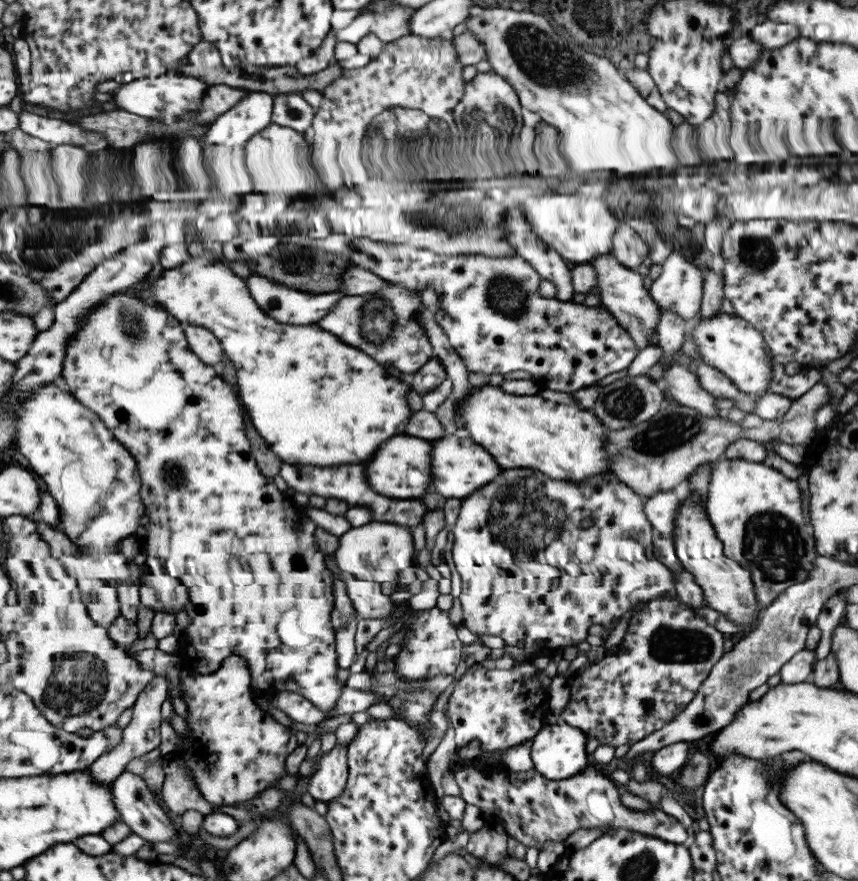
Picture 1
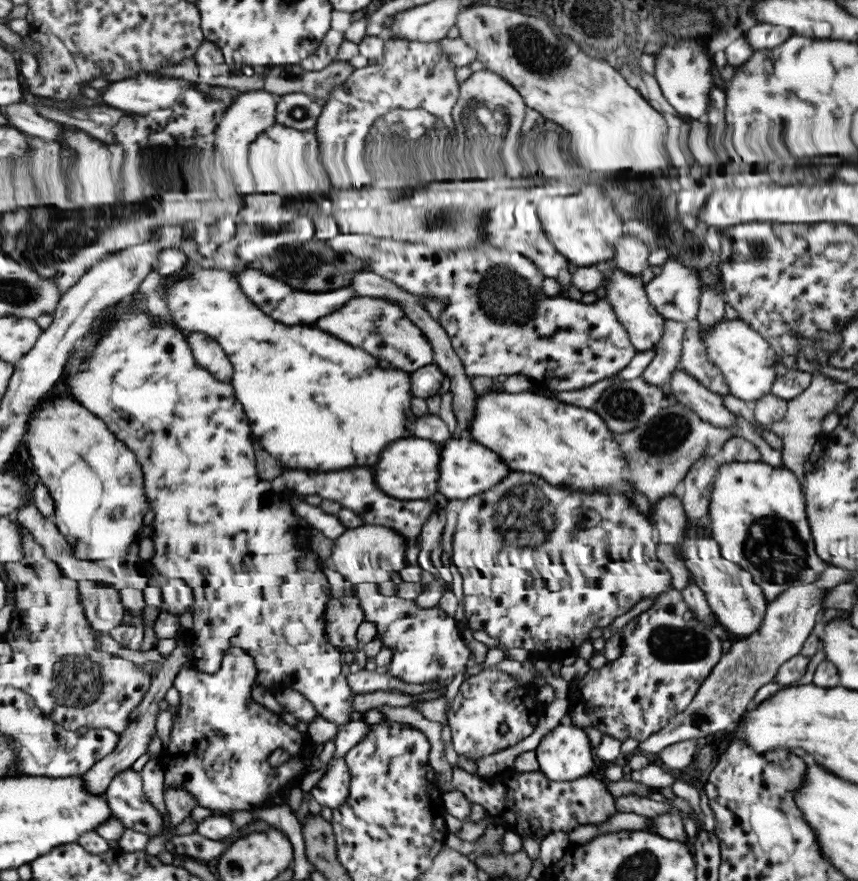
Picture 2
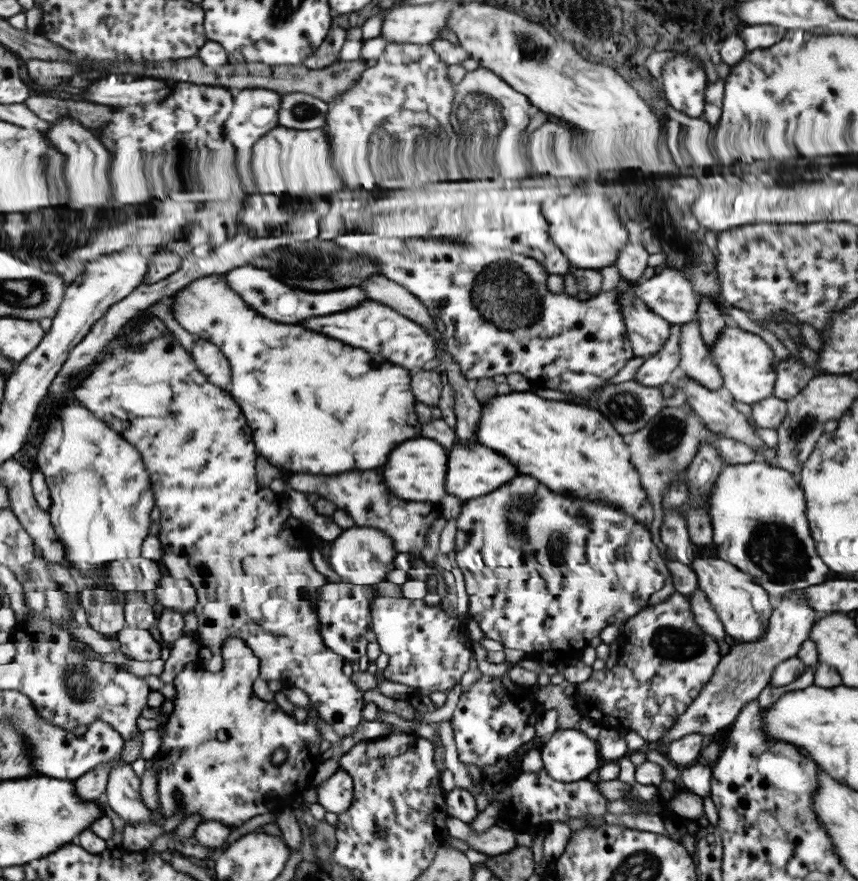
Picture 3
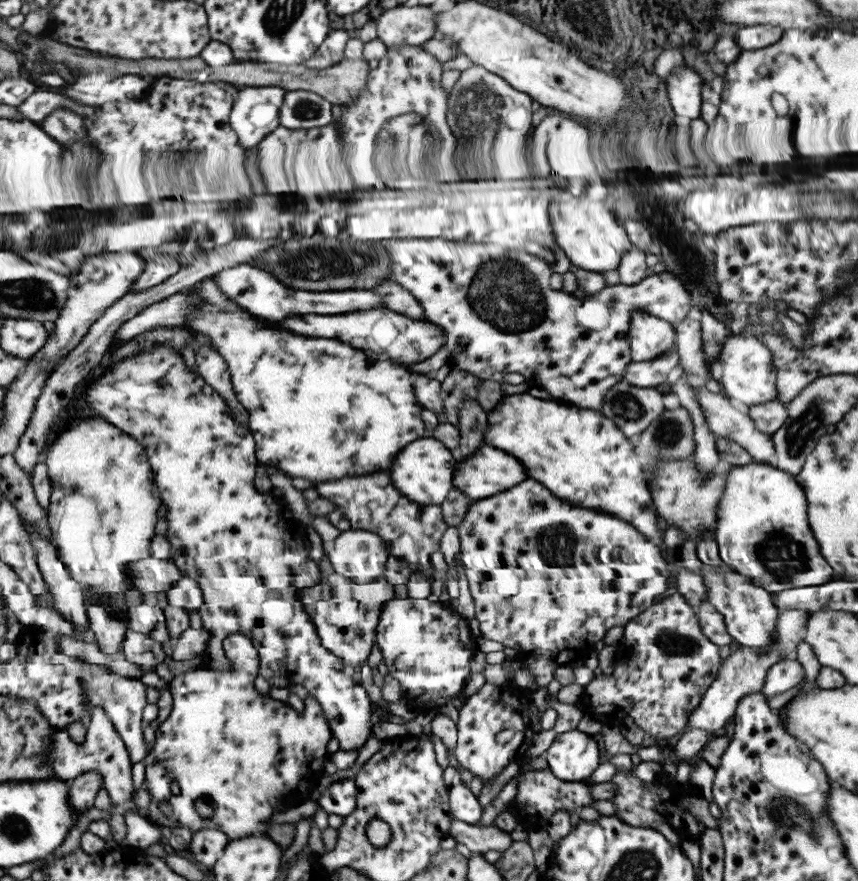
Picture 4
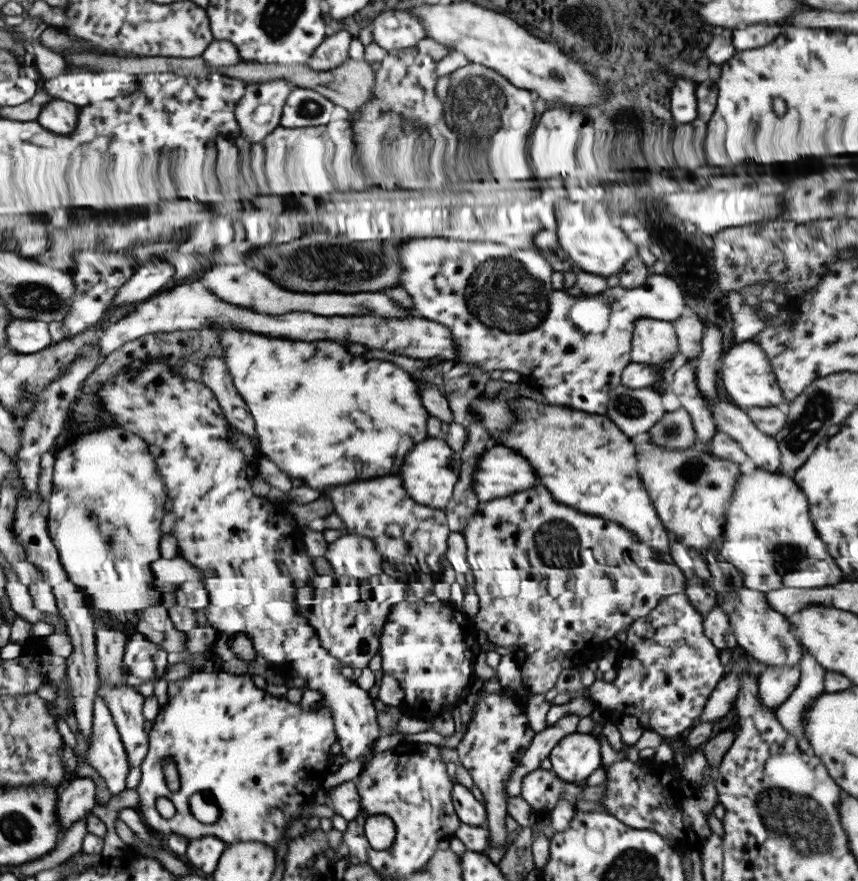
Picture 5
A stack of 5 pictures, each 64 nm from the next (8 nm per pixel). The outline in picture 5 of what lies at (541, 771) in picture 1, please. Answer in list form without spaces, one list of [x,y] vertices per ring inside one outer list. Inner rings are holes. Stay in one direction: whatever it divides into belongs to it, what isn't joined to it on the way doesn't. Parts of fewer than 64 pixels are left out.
[[[569,734],[549,752],[550,771],[556,778],[578,784],[600,768],[600,744],[595,734]]]

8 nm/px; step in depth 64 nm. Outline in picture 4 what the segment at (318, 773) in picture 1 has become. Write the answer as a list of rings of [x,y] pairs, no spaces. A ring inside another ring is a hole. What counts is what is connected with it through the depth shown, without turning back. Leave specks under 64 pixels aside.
[[[343,779],[332,783],[322,793],[315,794],[316,803],[328,815],[337,814],[341,817],[349,816],[355,808],[354,781]]]

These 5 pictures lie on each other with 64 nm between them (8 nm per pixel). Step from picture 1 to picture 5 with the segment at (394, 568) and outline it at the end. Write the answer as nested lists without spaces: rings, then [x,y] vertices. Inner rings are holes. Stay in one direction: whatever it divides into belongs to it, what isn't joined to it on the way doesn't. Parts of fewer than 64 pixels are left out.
[[[343,532],[337,540],[327,544],[324,557],[327,567],[338,575],[366,579],[382,572],[383,558],[375,550],[373,540],[365,536]]]

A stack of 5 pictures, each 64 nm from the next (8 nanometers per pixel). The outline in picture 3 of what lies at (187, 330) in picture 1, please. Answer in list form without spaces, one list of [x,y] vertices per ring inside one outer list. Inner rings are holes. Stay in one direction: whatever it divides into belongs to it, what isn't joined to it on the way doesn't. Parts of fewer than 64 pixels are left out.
[[[198,338],[191,348],[190,356],[198,372],[213,386],[226,390],[230,382],[230,367],[221,350],[206,339]]]

